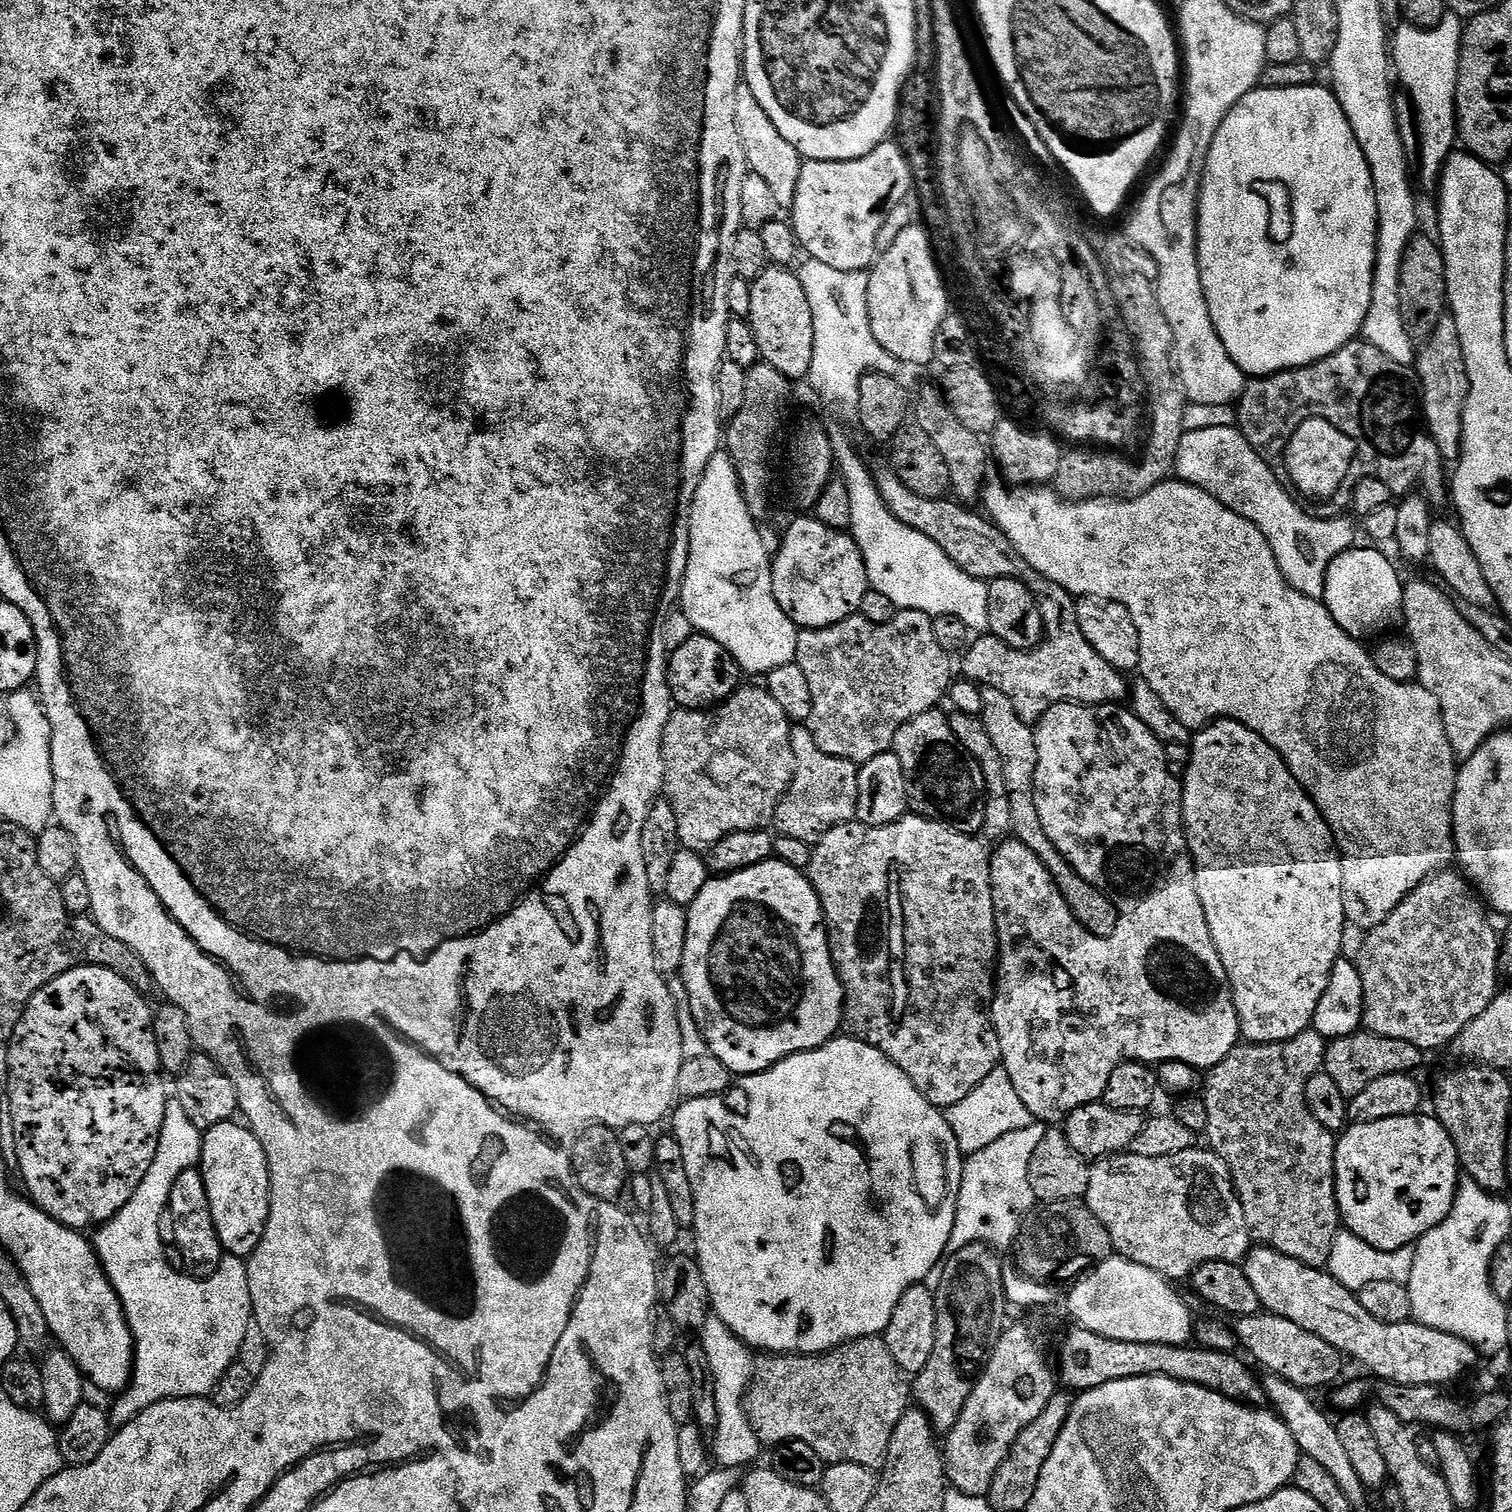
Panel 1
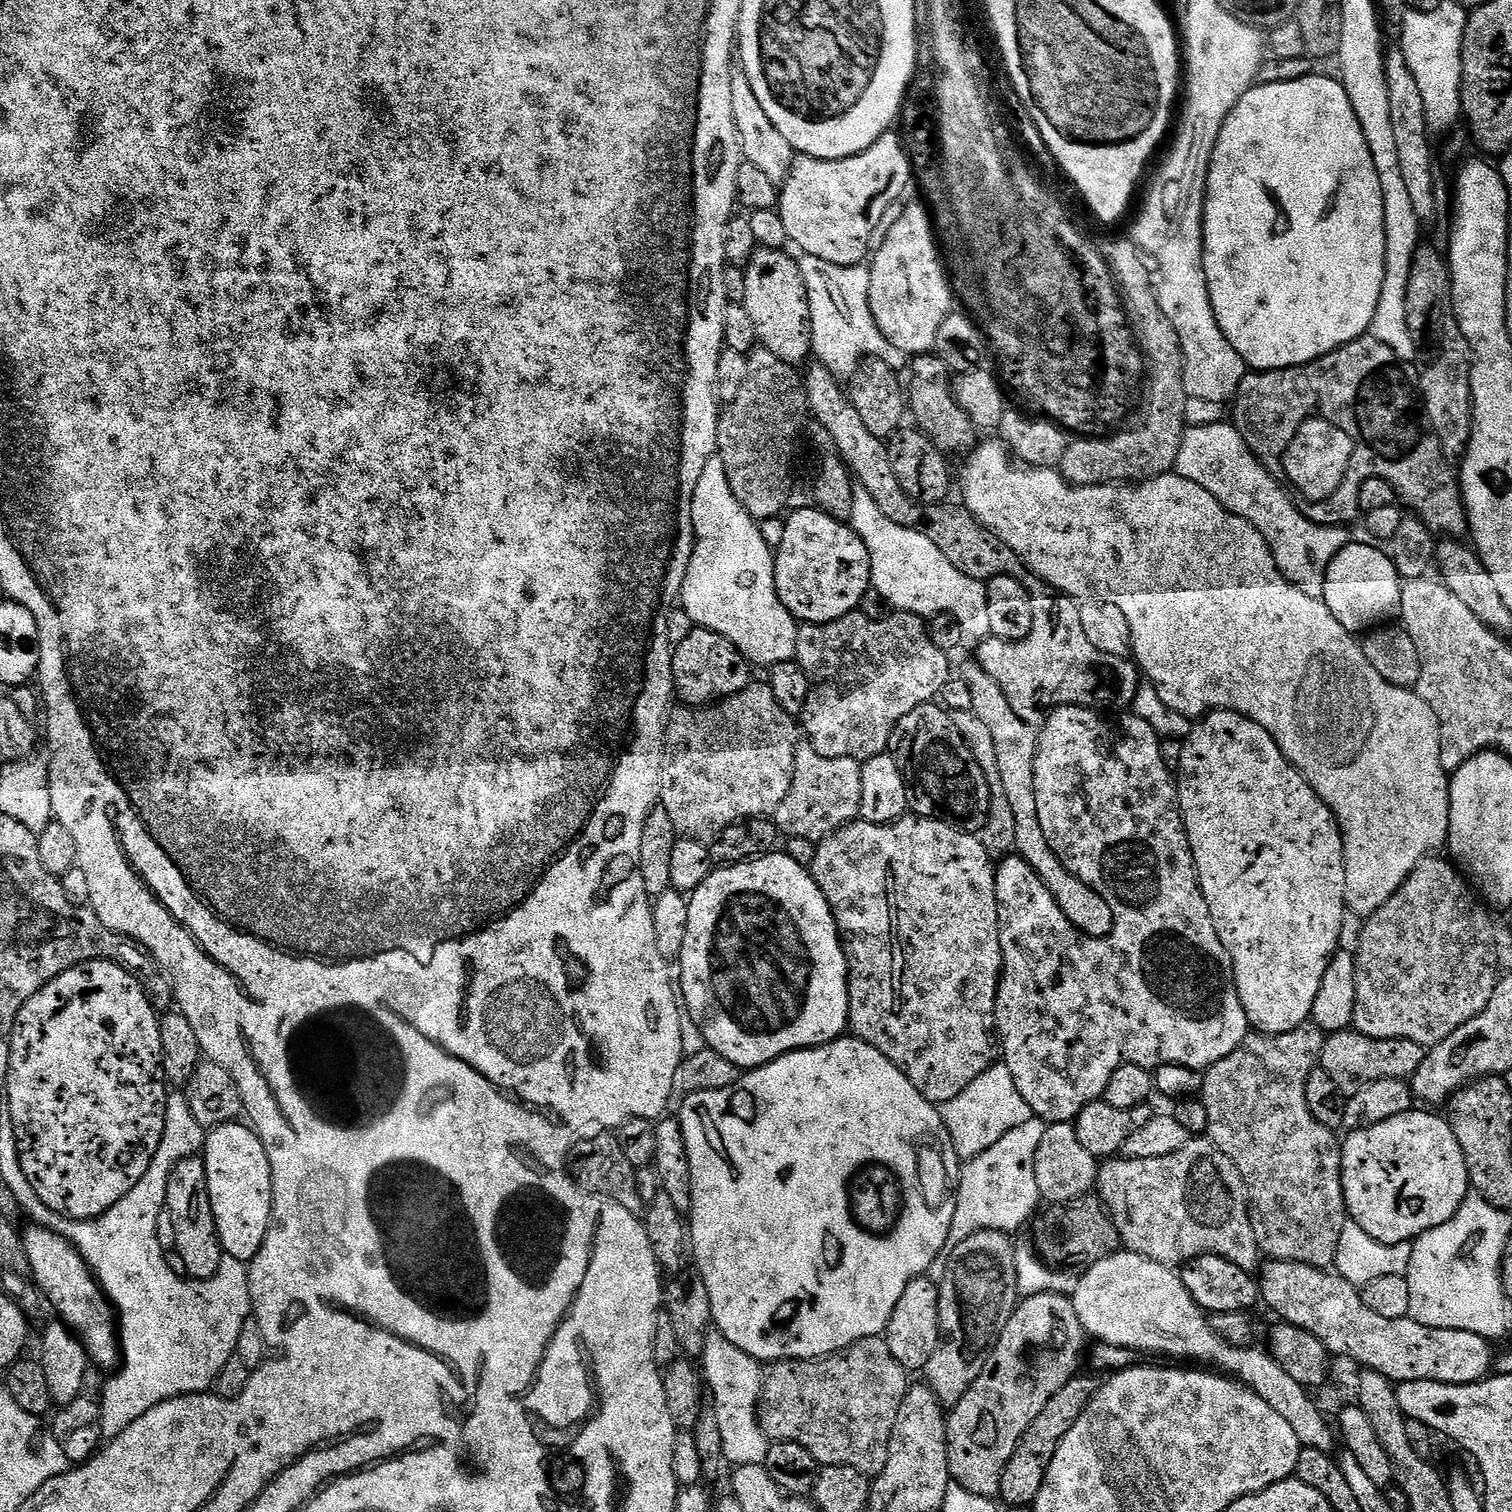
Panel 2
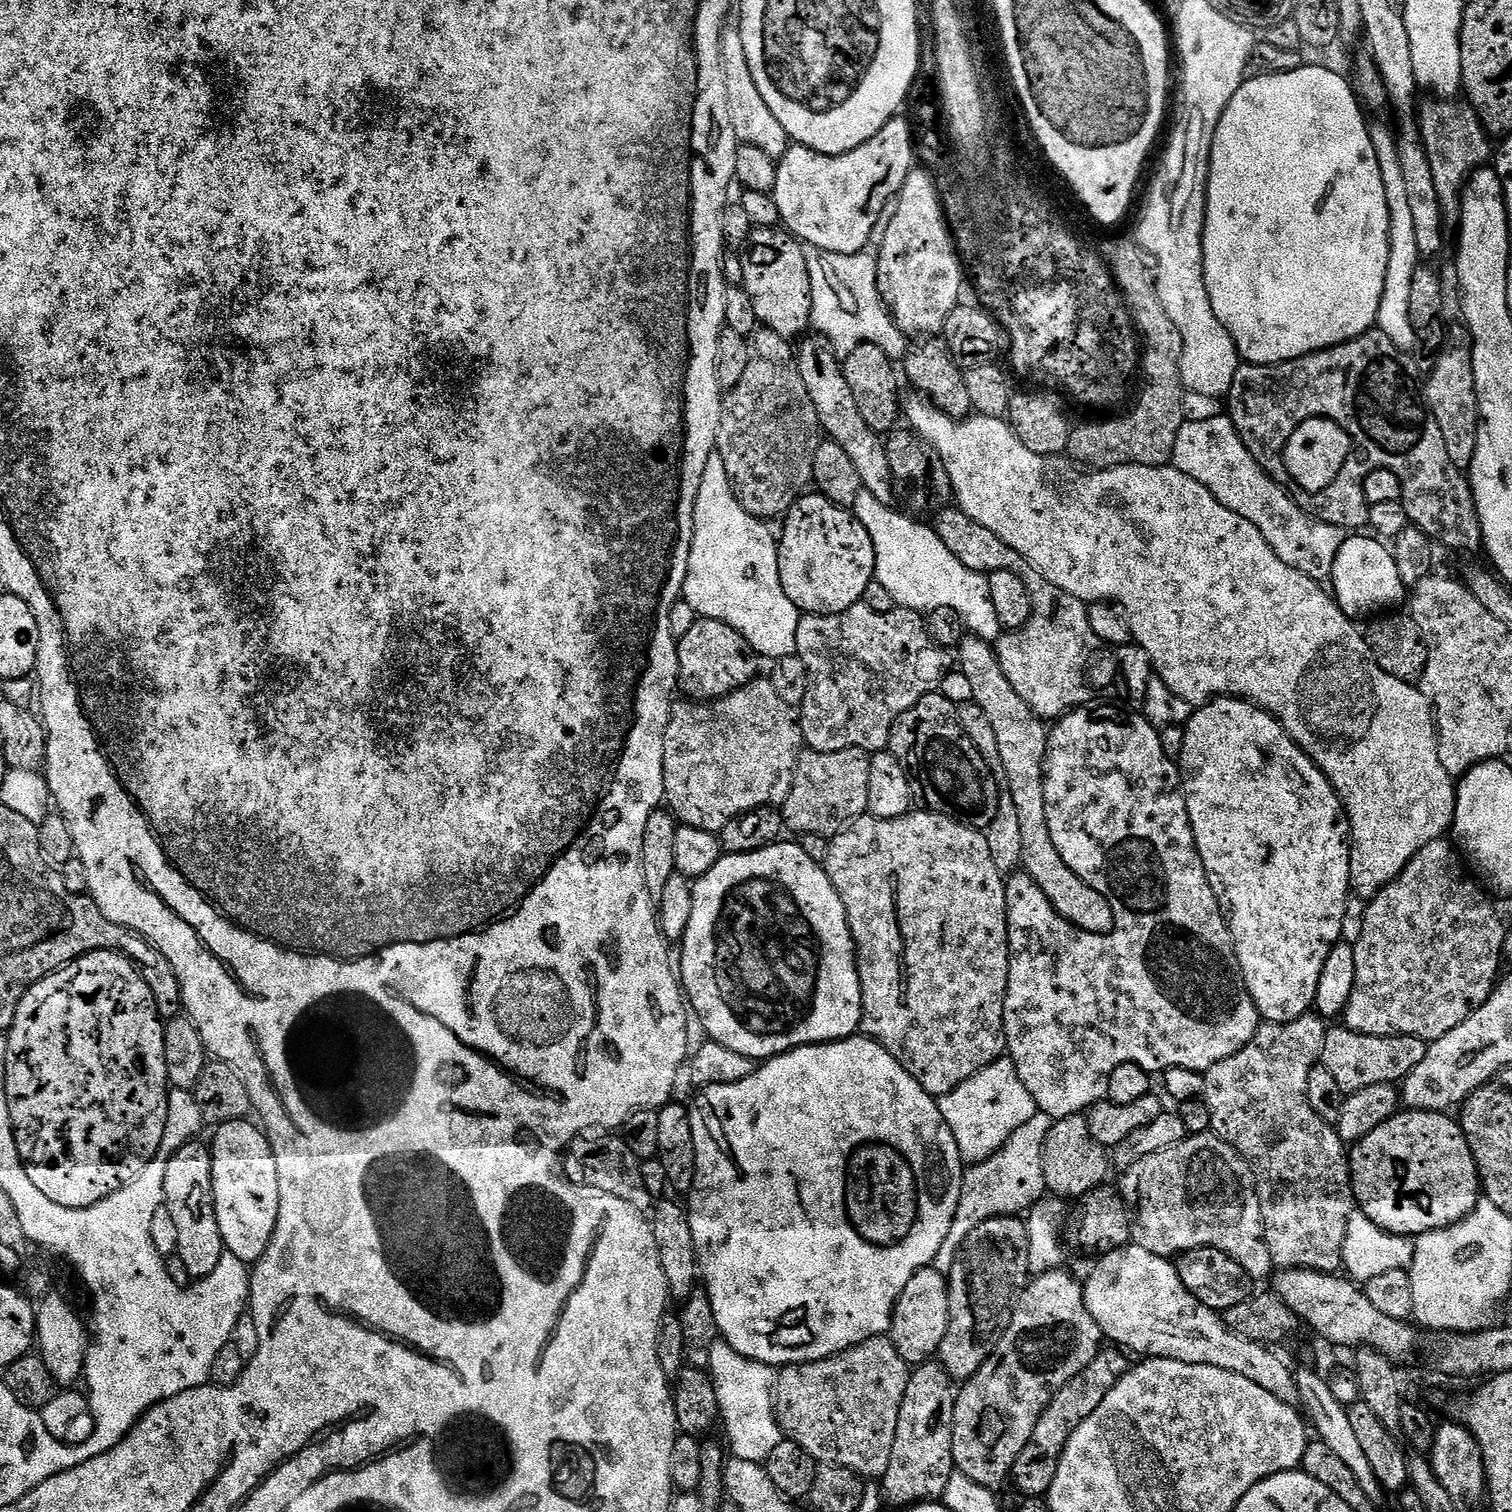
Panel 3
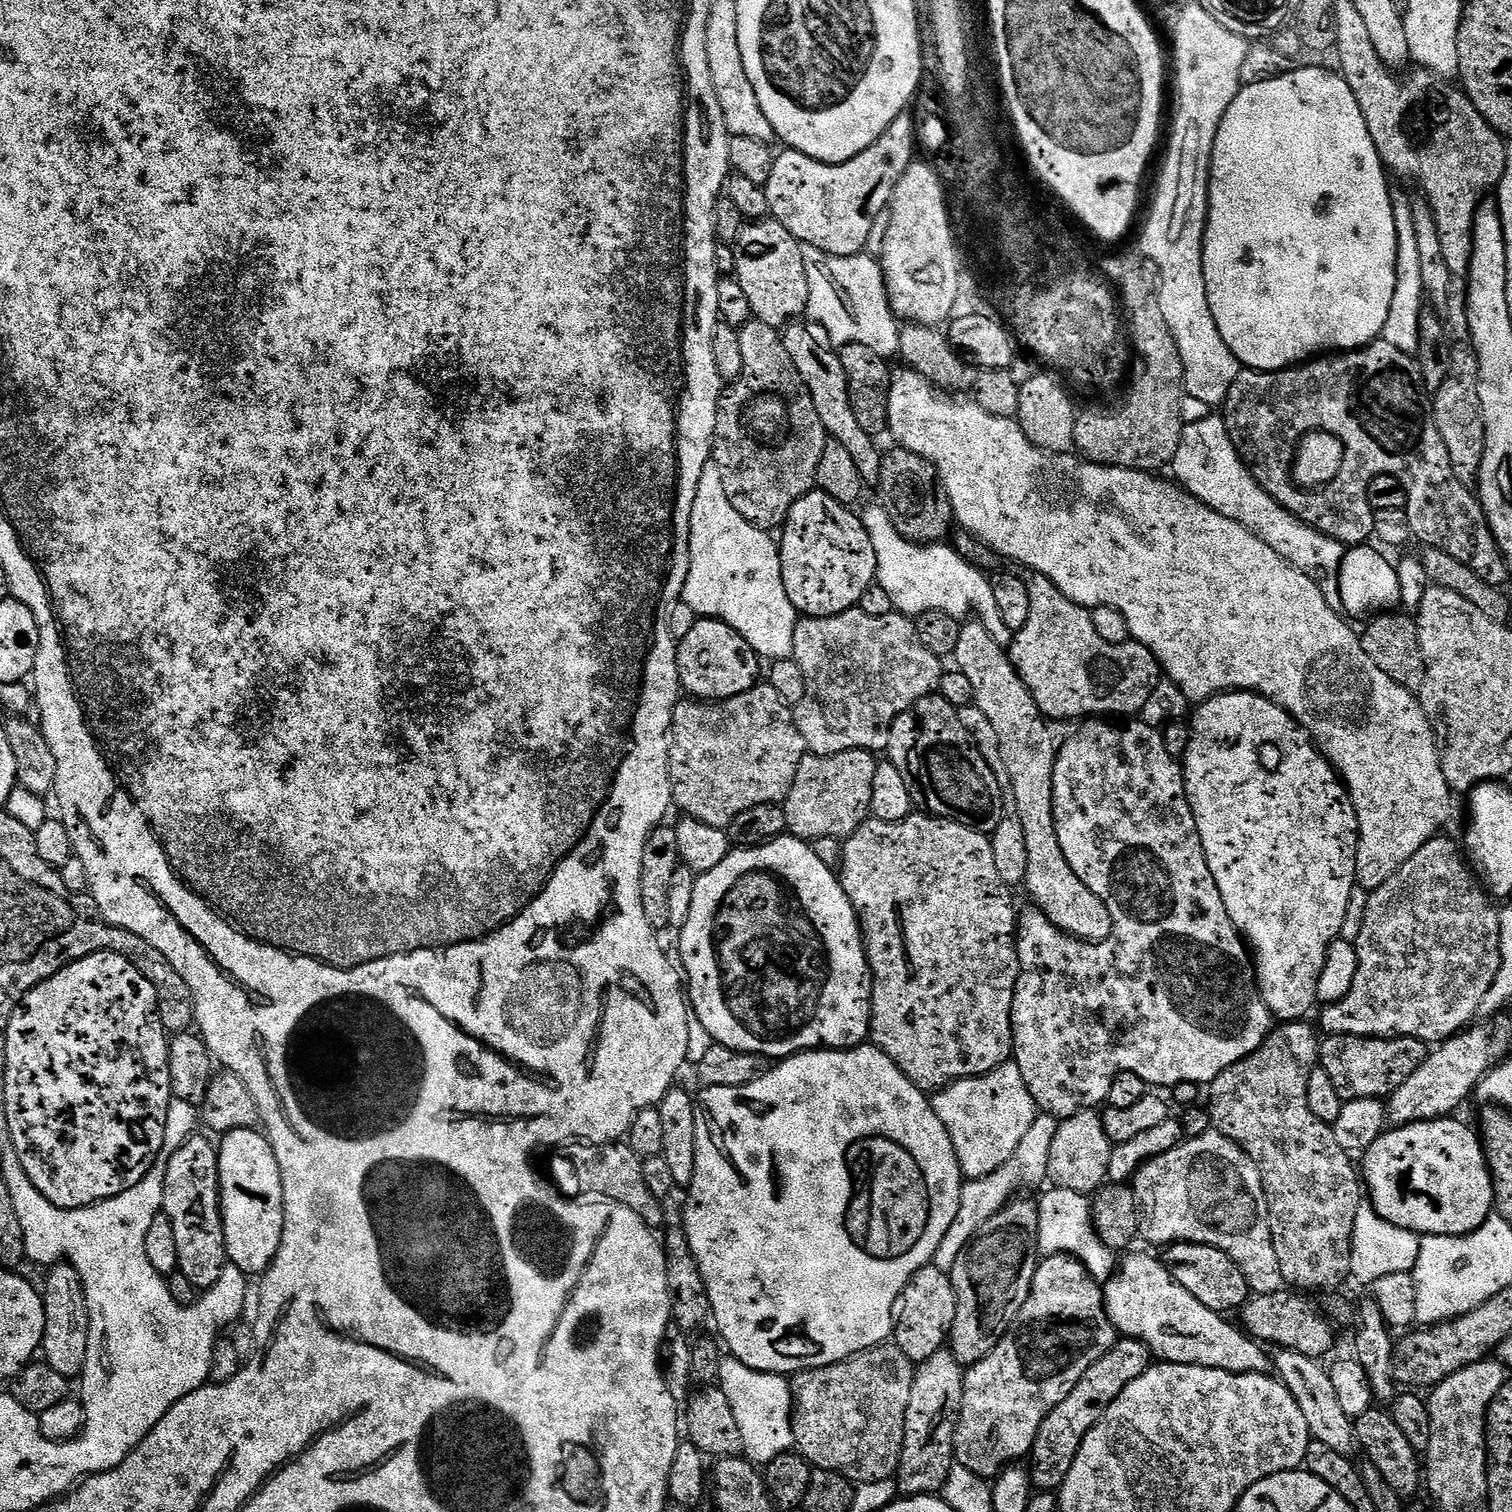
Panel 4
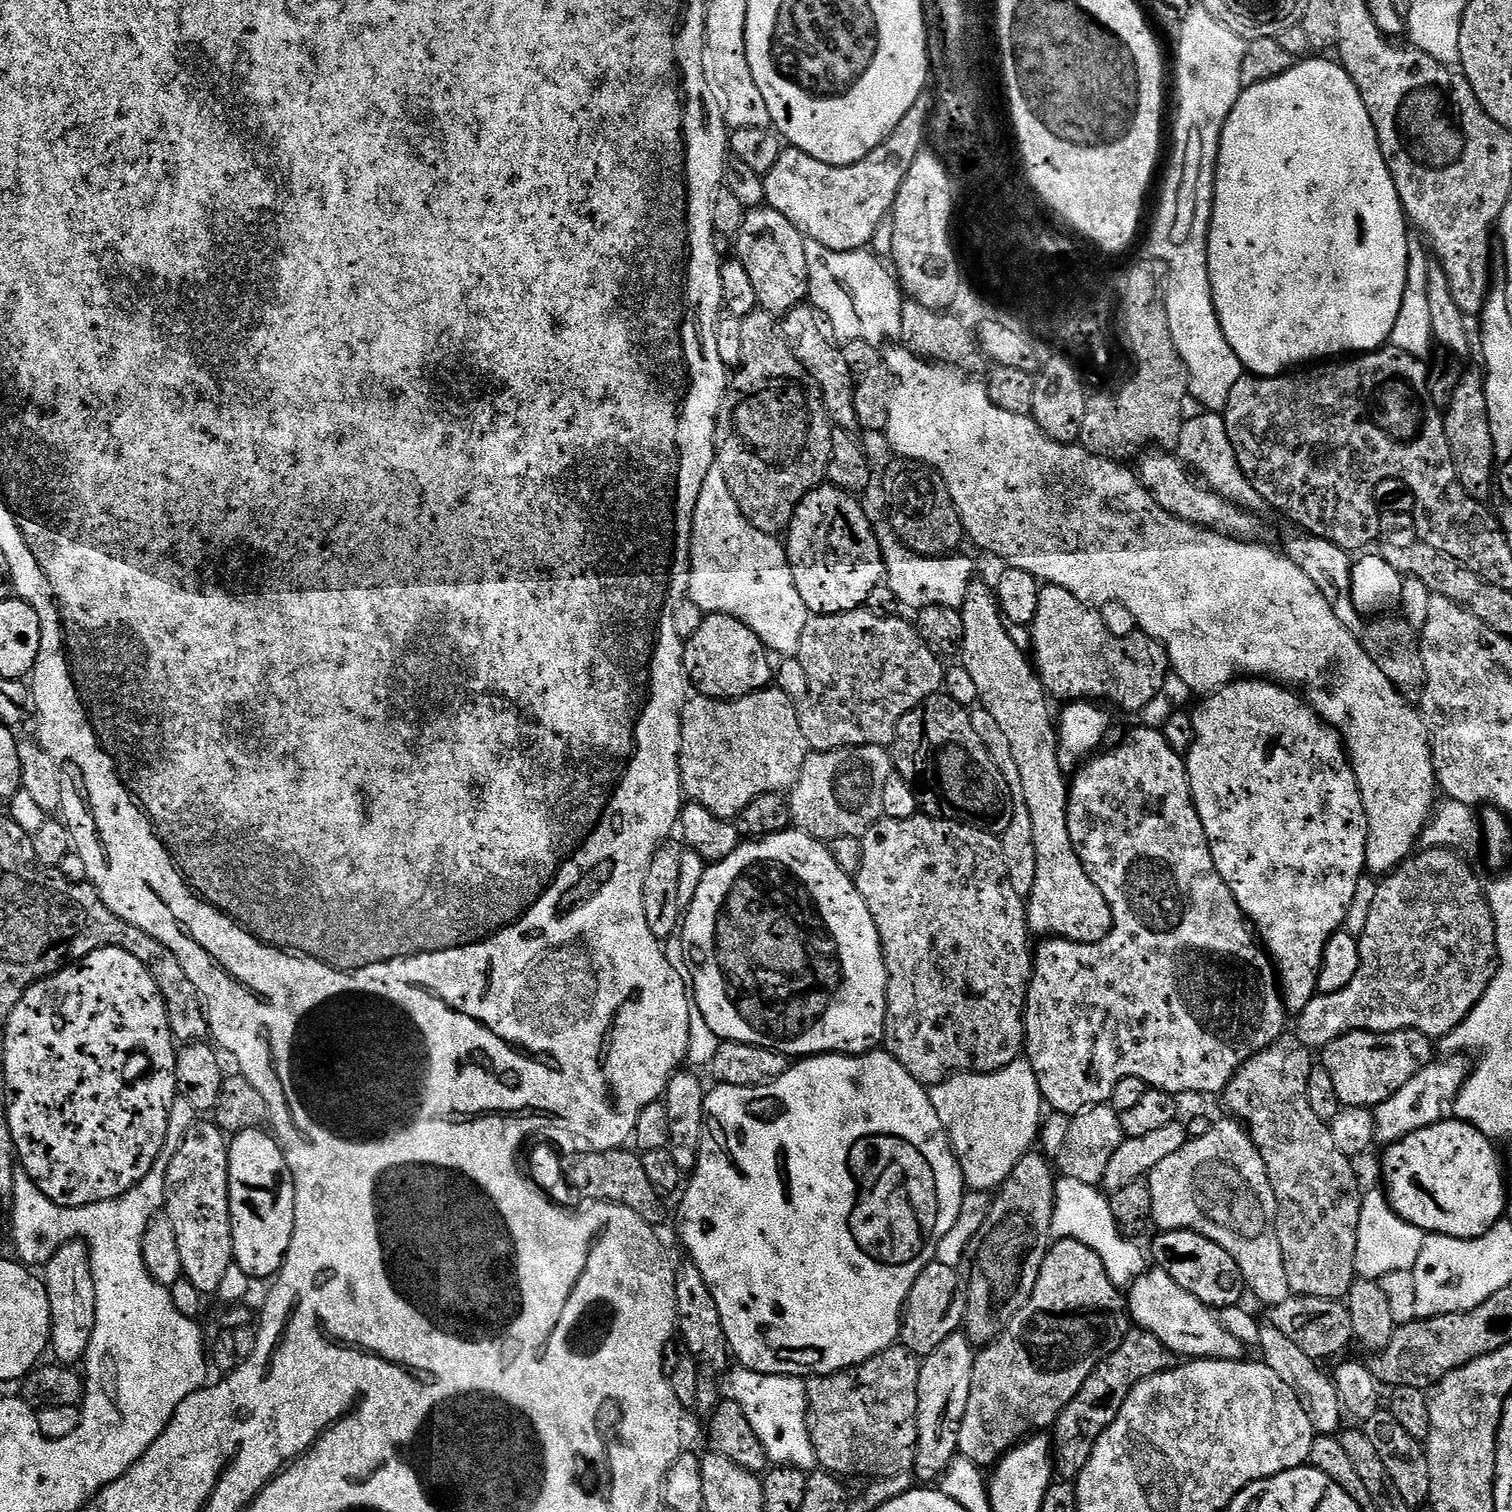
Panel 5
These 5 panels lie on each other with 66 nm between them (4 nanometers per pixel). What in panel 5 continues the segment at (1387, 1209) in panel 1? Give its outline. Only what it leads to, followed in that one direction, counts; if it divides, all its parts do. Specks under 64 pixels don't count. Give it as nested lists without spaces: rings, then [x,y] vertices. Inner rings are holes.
[[[1445,1118],[1426,1126],[1383,1149],[1380,1168],[1384,1171],[1383,1191],[1397,1214],[1425,1234],[1473,1240],[1501,1223],[1504,1212],[1504,1168],[1500,1165],[1497,1145],[1483,1136],[1473,1124]]]

